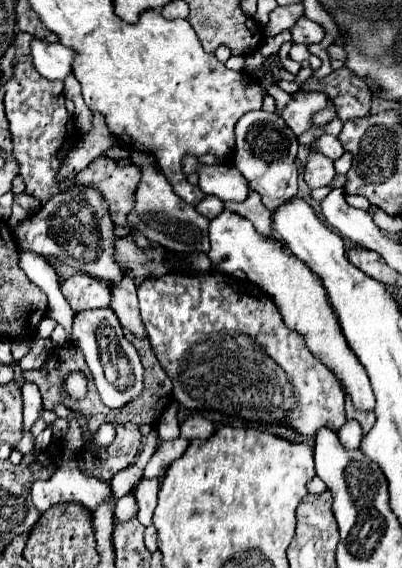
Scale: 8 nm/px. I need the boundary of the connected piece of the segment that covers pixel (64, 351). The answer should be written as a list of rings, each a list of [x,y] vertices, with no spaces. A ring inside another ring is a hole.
[[[75,345],[55,347],[55,351],[43,363],[41,369],[21,373],[27,383],[31,381],[39,387],[45,409],[53,409],[57,403],[65,403],[65,405],[69,403],[69,399],[59,391],[59,385],[69,371],[75,371],[75,369],[85,371],[85,359],[83,359],[81,351],[77,351],[77,355],[75,355],[75,349],[77,349]],[[77,357],[81,357],[81,359],[77,359]]]

